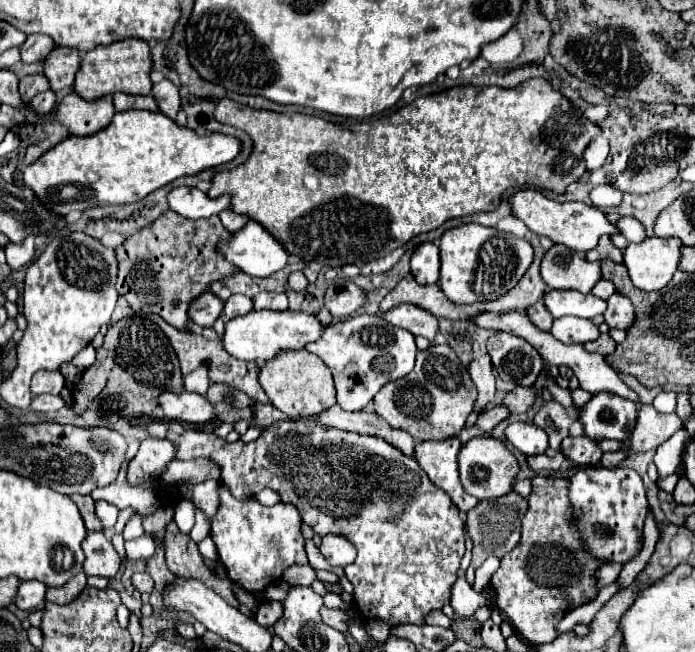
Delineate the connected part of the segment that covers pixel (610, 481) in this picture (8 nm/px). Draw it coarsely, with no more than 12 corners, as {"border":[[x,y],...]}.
{"border":[[623,466],[579,468],[573,526],[597,558],[639,554],[649,504]]}

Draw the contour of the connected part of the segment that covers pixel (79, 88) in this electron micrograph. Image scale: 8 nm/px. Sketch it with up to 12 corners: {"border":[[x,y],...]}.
{"border":[[125,38],[85,52],[75,92],[151,92],[151,50]]}

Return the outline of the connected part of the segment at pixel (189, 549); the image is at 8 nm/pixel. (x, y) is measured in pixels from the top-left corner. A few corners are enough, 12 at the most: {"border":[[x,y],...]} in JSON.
{"border":[[177,524],[163,540],[167,568],[181,578],[199,578],[239,608],[231,582],[203,564],[197,544]]}

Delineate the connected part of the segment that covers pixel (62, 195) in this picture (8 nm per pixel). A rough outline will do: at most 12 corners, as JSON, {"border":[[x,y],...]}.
{"border":[[117,112],[23,172],[65,216],[231,162],[241,140]]}

